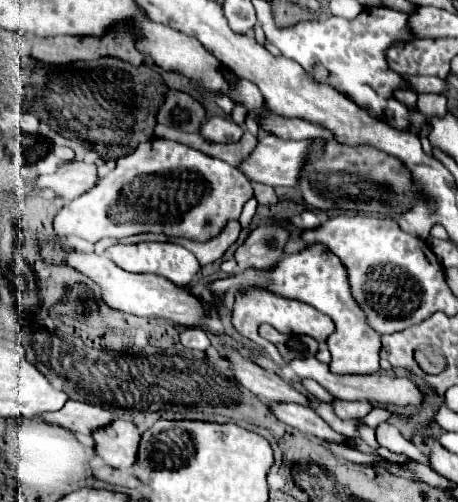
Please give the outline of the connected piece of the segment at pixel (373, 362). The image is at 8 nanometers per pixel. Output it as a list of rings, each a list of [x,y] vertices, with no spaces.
[[[311,244],[305,246],[303,250],[285,256],[271,272],[257,272],[257,270],[247,270],[237,276],[229,276],[225,280],[217,280],[207,286],[207,290],[213,296],[221,296],[237,290],[243,290],[247,286],[263,286],[275,294],[281,294],[285,298],[293,298],[299,302],[307,302],[313,308],[317,308],[323,314],[329,314],[335,332],[329,336],[329,350],[331,350],[331,372],[335,374],[373,374],[379,370],[379,352],[381,352],[381,334],[373,332],[373,328],[365,322],[367,314],[357,306],[357,300],[353,298],[349,290],[349,278],[343,262],[327,250],[321,244]]]

